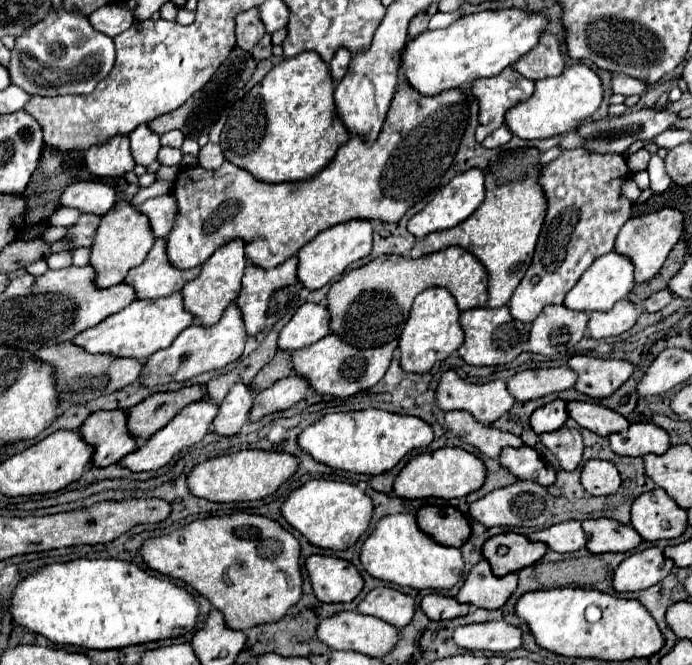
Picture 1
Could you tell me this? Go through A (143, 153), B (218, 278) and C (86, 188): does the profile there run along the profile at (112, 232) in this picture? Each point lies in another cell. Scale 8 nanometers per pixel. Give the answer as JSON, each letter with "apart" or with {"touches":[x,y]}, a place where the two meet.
{"A":"apart","B":"apart","C":{"touches":[110,208]}}

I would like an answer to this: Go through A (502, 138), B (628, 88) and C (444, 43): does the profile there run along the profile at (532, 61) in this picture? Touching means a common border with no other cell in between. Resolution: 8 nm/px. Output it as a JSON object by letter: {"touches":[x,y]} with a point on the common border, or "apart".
{"A":"apart","B":"apart","C":{"touches":[532,48]}}

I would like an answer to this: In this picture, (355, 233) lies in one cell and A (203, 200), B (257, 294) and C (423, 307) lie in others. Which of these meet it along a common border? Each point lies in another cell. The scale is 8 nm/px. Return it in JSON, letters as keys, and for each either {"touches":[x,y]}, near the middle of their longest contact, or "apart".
{"A":{"touches":[330,227]},"B":{"touches":[297,273]},"C":"apart"}

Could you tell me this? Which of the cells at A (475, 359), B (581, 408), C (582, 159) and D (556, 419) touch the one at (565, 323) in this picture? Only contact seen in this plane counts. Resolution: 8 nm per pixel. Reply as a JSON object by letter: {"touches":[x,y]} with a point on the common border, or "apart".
{"A":{"touches":[528,337]},"B":"apart","C":{"touches":[542,310]},"D":"apart"}

